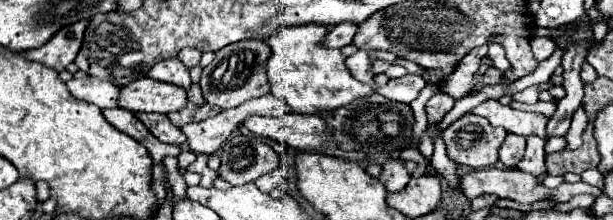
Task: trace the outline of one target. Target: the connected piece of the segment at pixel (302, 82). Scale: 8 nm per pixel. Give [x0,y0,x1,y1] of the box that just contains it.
[265,24,373,114]

